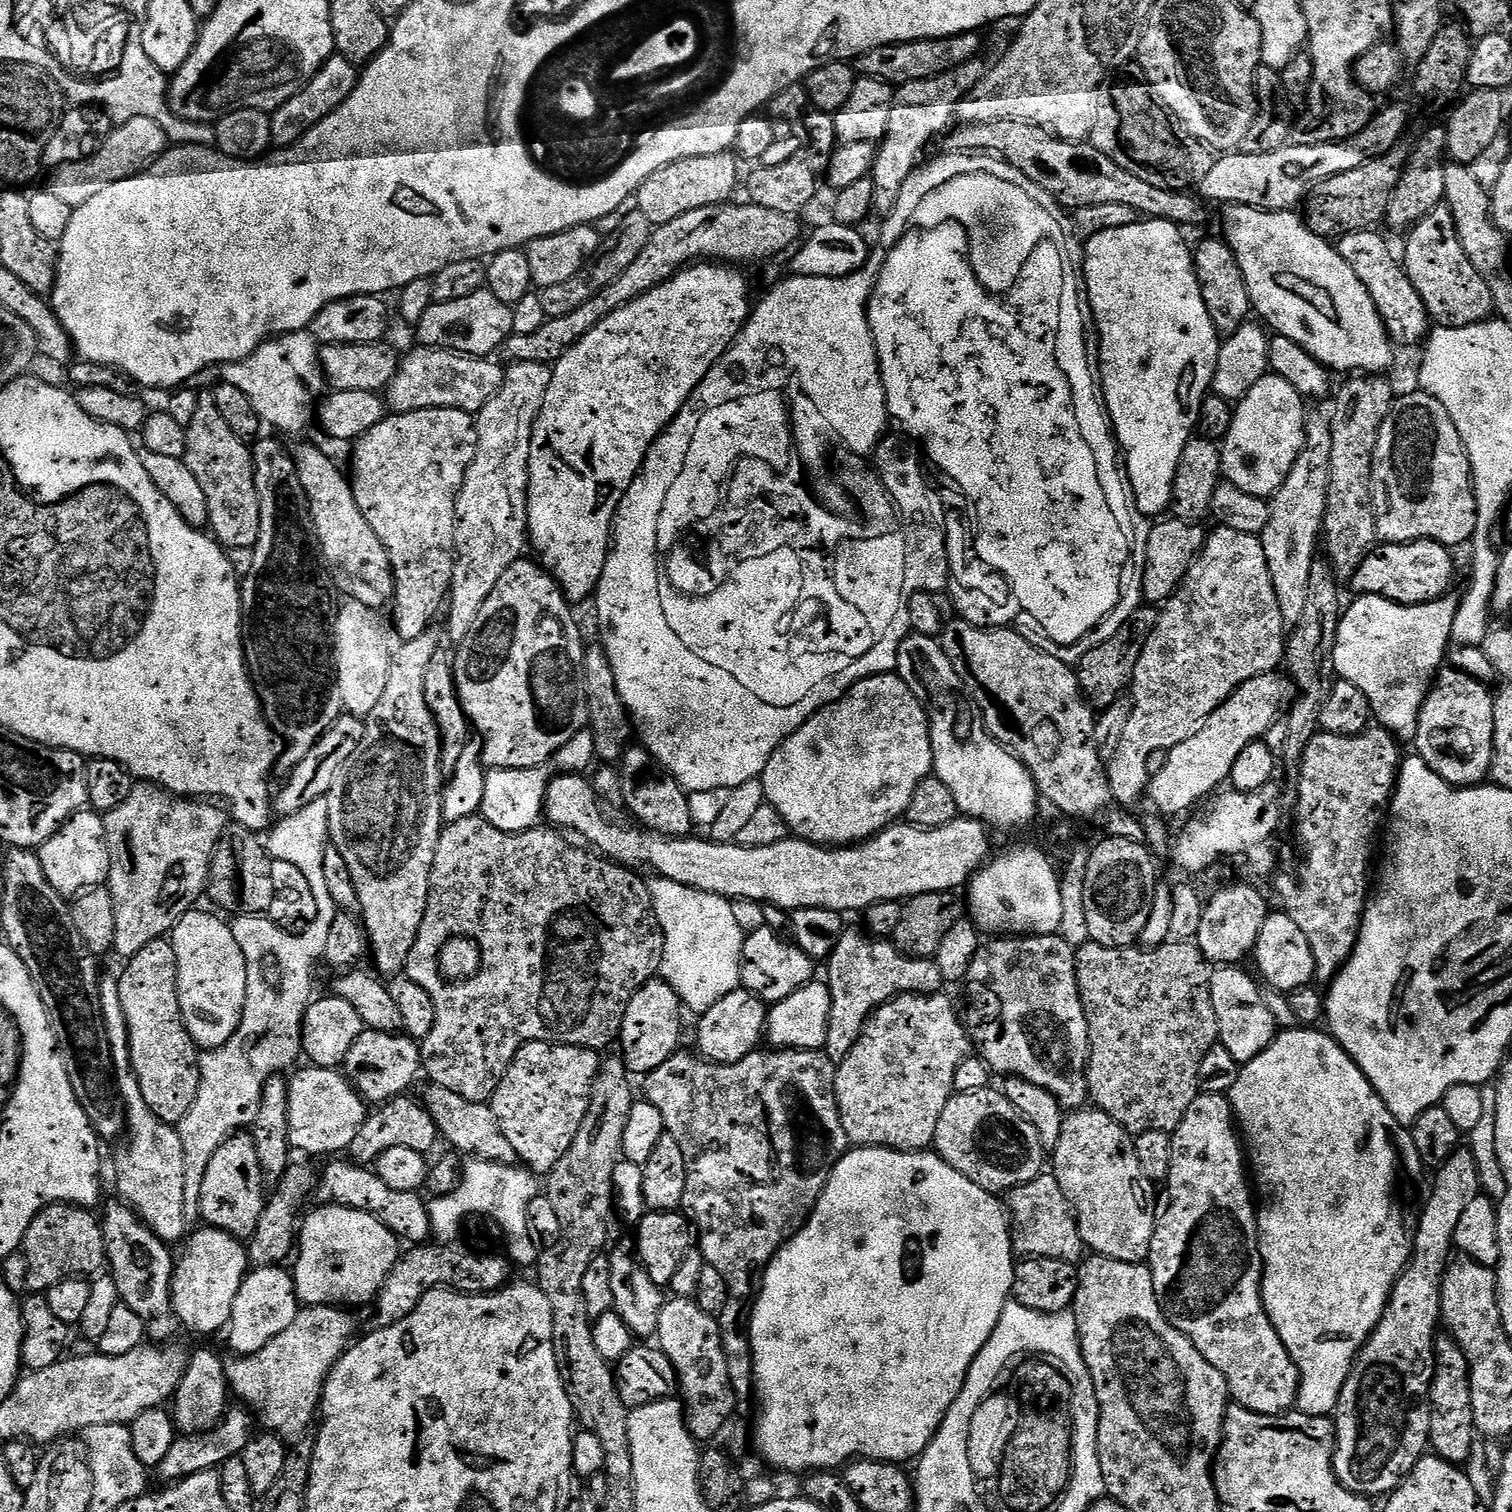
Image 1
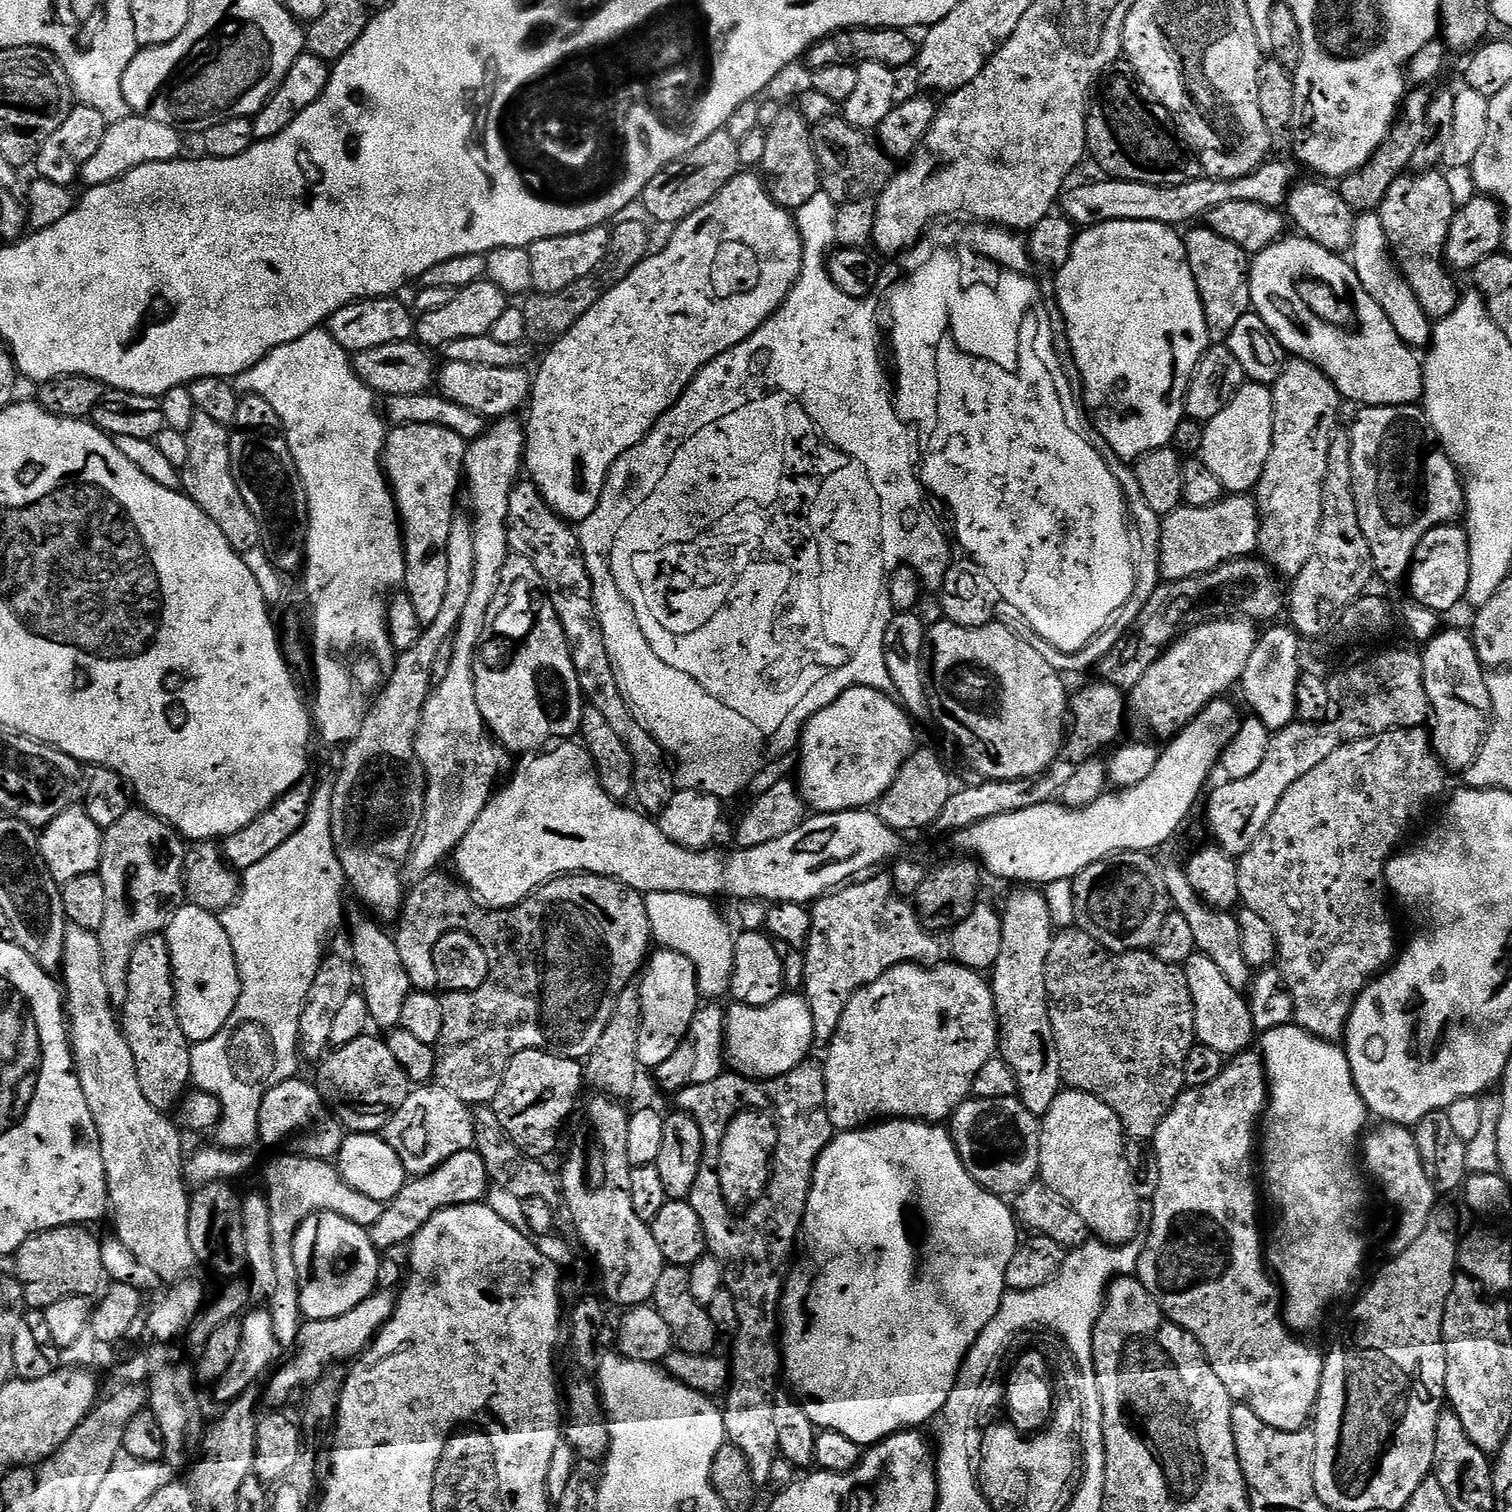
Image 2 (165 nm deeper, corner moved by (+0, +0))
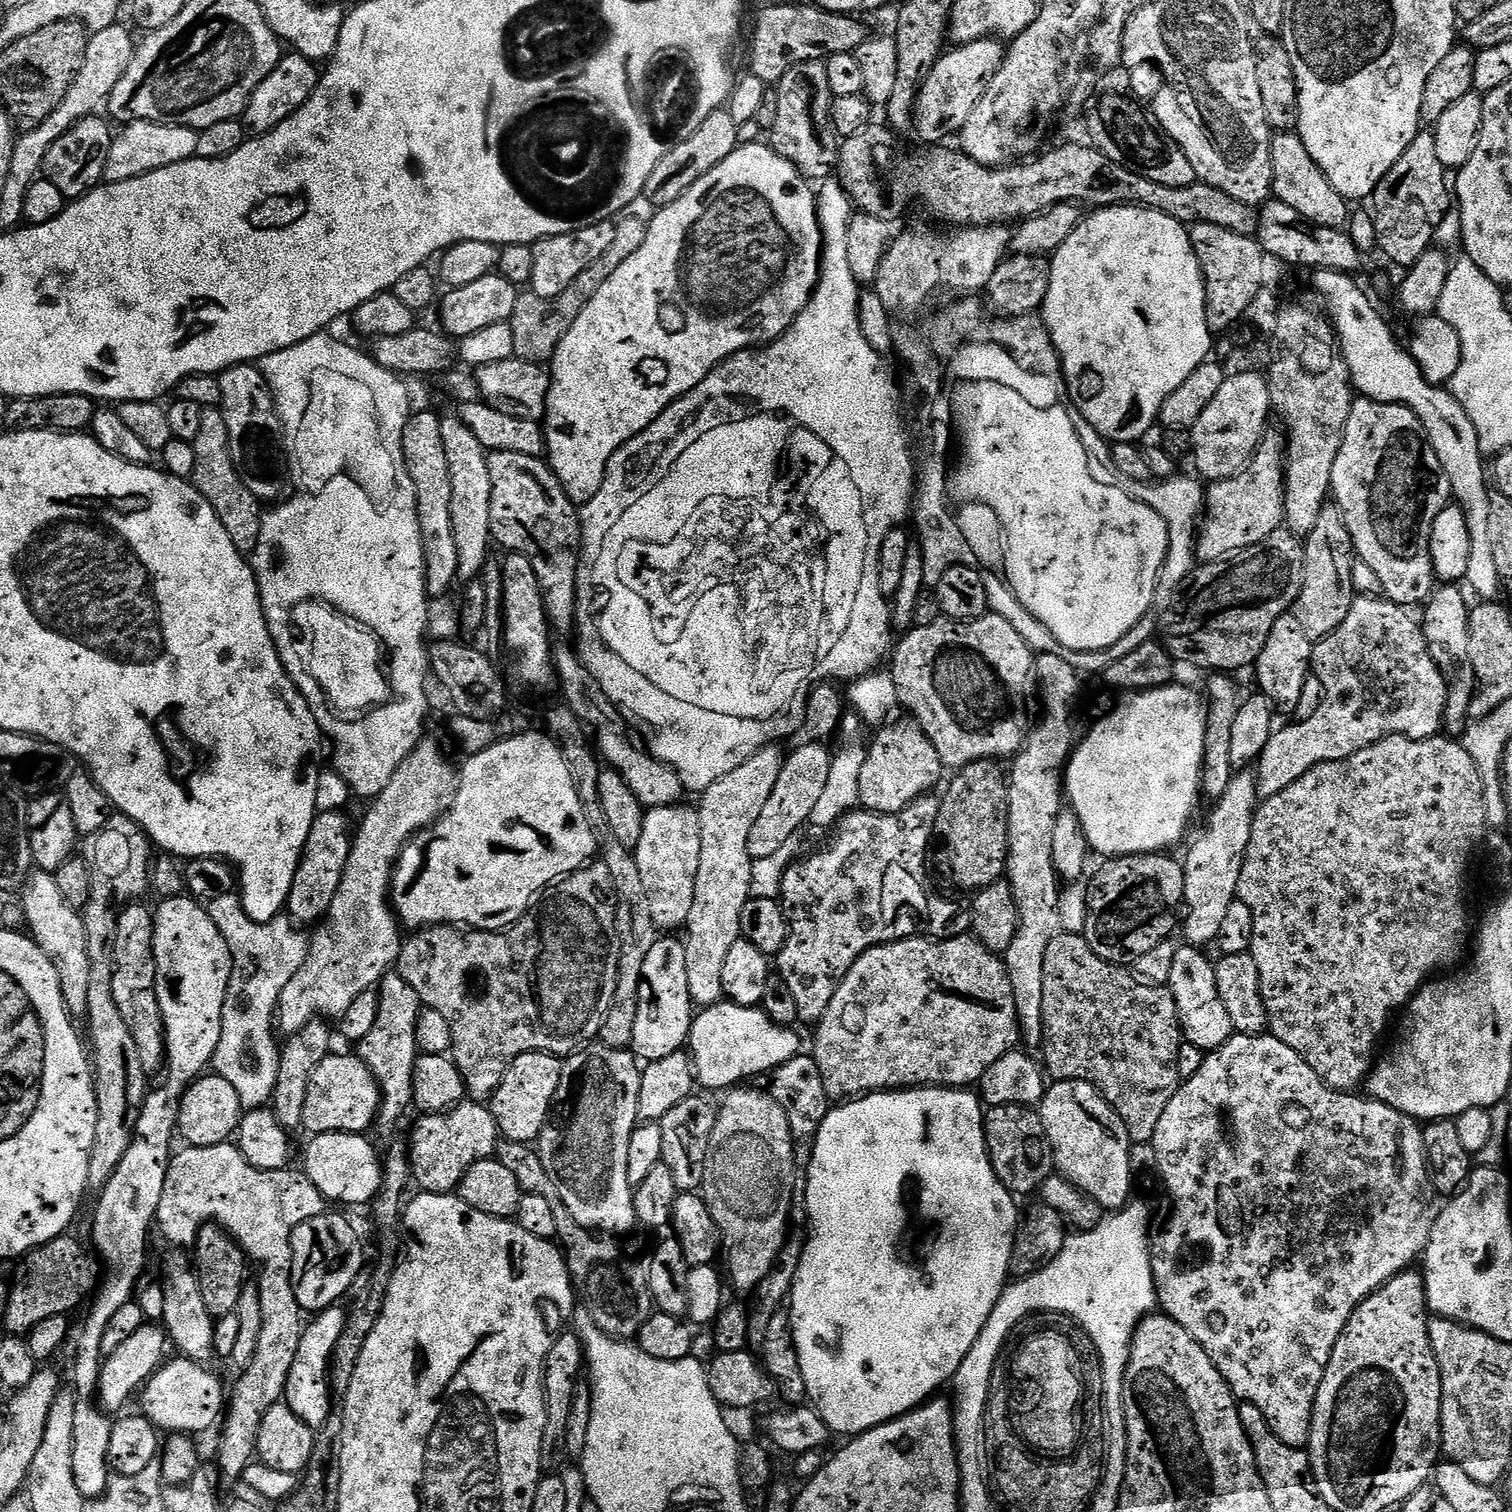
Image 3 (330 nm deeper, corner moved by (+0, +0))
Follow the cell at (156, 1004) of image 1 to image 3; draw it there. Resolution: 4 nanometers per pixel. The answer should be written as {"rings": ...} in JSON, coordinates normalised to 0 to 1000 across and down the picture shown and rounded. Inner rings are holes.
{"rings":[[[88,597],[79,601],[77,606],[77,620],[74,622],[74,654],[78,669],[83,673],[86,684],[89,684],[89,692],[91,692],[91,700],[94,700],[96,710],[101,710],[109,706],[110,691],[108,674],[104,665],[103,657],[103,634],[102,634],[102,615],[103,609],[101,601],[95,597]]]}

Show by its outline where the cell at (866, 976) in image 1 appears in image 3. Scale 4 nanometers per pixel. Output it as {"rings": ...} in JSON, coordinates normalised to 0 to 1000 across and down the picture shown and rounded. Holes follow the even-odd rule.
{"rings":[[[614,525],[608,526],[602,530],[602,533],[591,538],[573,536],[560,537],[553,545],[550,556],[543,563],[527,568],[519,577],[515,595],[521,608],[521,620],[512,638],[516,640],[515,647],[525,657],[527,673],[530,678],[542,677],[557,647],[560,647],[562,639],[565,639],[565,636],[573,628],[592,622],[601,622],[603,619],[628,616],[626,614],[632,606],[632,601],[622,593],[616,595],[613,587],[614,574],[611,572],[611,568],[614,566],[614,555],[617,555],[622,538],[622,530],[621,526]]]}

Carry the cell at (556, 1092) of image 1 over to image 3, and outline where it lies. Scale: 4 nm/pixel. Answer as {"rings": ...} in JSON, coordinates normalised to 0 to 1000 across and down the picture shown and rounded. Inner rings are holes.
{"rings":[[[349,696],[336,706],[329,721],[324,728],[325,738],[333,753],[349,757],[358,753],[357,748],[362,741],[365,727],[367,726],[368,722],[371,722],[371,706],[371,699],[366,698],[364,696]]]}

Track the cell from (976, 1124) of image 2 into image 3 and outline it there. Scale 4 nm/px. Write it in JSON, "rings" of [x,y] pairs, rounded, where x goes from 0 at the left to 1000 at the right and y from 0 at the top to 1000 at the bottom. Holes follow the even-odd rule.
{"rings":[[[676,731],[653,733],[651,739],[651,749],[653,756],[653,765],[656,767],[660,779],[666,784],[667,788],[673,792],[677,792],[679,788],[685,789],[689,784],[689,782],[692,782],[692,779],[696,777],[696,759],[690,749],[687,735]]]}

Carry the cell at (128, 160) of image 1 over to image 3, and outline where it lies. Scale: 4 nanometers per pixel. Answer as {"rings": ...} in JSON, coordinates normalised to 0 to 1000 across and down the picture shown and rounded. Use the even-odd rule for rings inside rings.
{"rings":[[[89,79],[80,85],[82,85],[76,88],[73,102],[70,104],[69,119],[72,122],[83,120],[86,118],[107,112],[107,110],[115,110],[115,107],[126,106],[131,99],[132,88],[129,85],[120,82],[107,82],[104,79]]]}

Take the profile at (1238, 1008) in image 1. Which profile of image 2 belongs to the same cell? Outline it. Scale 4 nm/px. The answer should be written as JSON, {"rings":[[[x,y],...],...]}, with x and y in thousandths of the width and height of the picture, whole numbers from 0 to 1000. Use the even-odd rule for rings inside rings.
{"rings":[[[792,629],[782,638],[784,648],[787,649],[787,657],[790,660],[791,687],[793,690],[806,694],[810,700],[814,700],[825,694],[831,685],[825,661],[811,649],[811,646],[800,634]]]}

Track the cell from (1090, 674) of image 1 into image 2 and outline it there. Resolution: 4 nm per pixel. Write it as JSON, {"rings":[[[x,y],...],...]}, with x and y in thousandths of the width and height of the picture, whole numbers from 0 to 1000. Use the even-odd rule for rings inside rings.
{"rings":[[[830,367],[824,368],[819,370],[813,370],[812,372],[806,374],[802,378],[798,378],[790,382],[784,384],[776,384],[768,386],[767,388],[761,393],[761,398],[755,401],[755,406],[749,412],[749,415],[745,419],[741,421],[739,427],[731,433],[726,440],[726,444],[733,452],[737,452],[740,455],[748,456],[766,438],[768,433],[778,424],[778,421],[785,418],[787,415],[791,415],[794,413],[798,413],[800,410],[809,410],[810,409],[825,409],[829,411],[833,410],[841,410],[846,406],[847,402],[851,399],[851,386],[846,378],[843,378],[841,373],[835,369],[831,369]]]}

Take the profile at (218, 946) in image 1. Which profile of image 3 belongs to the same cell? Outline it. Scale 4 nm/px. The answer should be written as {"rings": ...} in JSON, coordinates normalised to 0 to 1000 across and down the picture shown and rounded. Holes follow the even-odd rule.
{"rings":[[[122,591],[106,595],[105,597],[106,601],[104,600],[102,603],[102,634],[104,665],[108,674],[111,712],[106,720],[101,722],[100,720],[96,724],[87,757],[69,782],[63,802],[61,804],[60,825],[62,828],[63,825],[63,830],[69,833],[71,840],[60,859],[60,869],[49,898],[48,918],[50,921],[50,933],[48,971],[52,985],[57,992],[67,989],[74,977],[71,962],[75,940],[63,928],[69,900],[67,884],[79,864],[87,862],[90,849],[95,841],[95,835],[98,833],[98,814],[101,814],[111,769],[115,764],[114,751],[115,753],[117,748],[119,728],[125,717],[140,704],[140,698],[144,694],[148,661],[153,646],[152,626],[149,620],[147,620],[147,615],[142,612],[137,600]]]}

